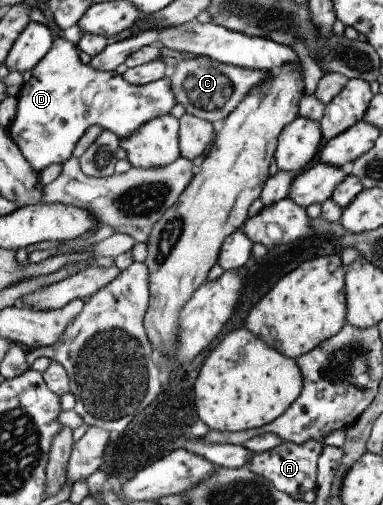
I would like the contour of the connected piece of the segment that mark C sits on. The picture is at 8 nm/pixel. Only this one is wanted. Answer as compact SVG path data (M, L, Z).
M196 56L168 69L167 78L170 80L176 103L182 104L185 113L211 123L213 120L227 117L254 86L268 78L268 74L264 71L239 68L207 57Z

